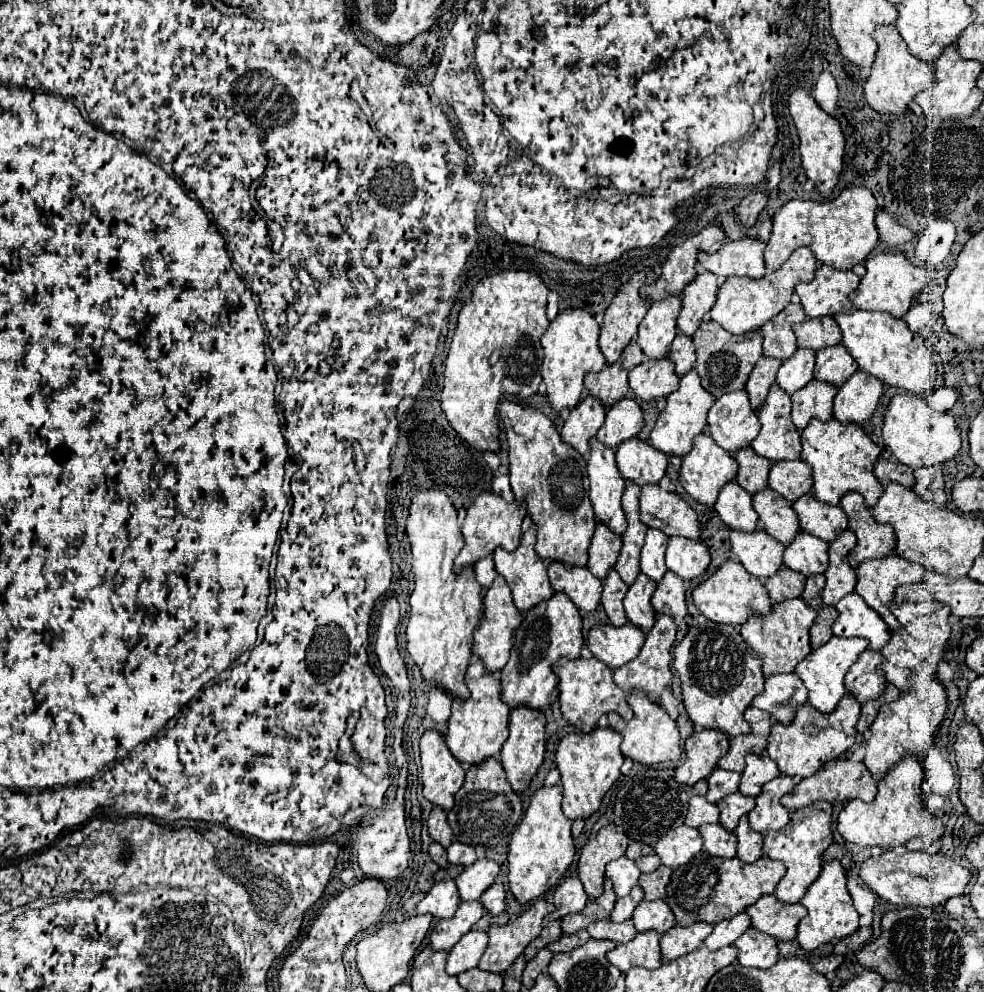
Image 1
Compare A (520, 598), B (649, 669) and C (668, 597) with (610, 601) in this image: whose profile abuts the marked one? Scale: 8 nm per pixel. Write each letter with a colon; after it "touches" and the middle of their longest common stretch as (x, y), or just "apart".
A: apart
B: apart
C: apart

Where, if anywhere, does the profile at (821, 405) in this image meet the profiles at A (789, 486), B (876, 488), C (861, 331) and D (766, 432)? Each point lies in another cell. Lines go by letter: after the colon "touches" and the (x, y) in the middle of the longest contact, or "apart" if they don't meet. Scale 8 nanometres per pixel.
A: apart
B: touches (815, 419)
C: apart
D: touches (790, 417)

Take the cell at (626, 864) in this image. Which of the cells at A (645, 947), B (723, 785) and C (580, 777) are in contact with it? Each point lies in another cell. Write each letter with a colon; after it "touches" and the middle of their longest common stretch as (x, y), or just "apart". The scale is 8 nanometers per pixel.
A: apart
B: apart
C: apart

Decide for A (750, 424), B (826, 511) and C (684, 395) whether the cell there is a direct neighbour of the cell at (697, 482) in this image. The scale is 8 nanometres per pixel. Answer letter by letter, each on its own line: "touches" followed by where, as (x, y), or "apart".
A: touches (718, 444)
B: apart
C: touches (693, 444)

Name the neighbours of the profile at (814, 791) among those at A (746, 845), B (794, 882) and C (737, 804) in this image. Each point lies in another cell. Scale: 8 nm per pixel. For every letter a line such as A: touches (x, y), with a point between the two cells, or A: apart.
A: apart
B: touches (811, 804)
C: apart

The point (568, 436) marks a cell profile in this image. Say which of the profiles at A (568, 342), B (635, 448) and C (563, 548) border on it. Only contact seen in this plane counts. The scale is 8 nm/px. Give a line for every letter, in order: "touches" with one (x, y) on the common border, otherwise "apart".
A: touches (578, 403)
B: apart
C: touches (570, 445)

